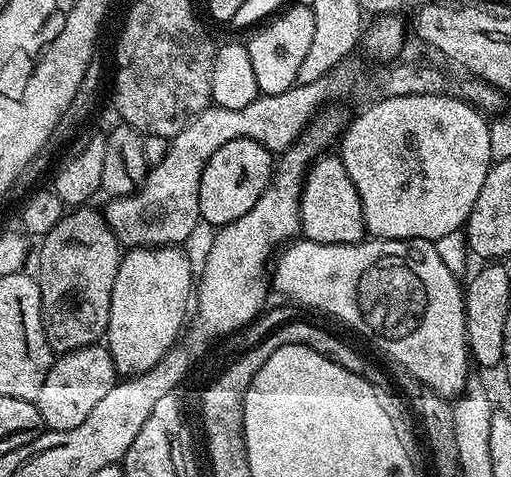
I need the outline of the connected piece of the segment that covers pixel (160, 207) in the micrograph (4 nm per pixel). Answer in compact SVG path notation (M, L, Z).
M347 60L341 62L336 68L332 68L320 80L312 80L312 84L298 82L288 92L279 94L264 94L245 108L220 108L210 105L204 112L200 112L186 125L182 131L169 139L166 155L160 164L149 167L146 171L146 179L138 187L135 193L123 198L110 198L104 207L104 217L123 247L137 248L140 246L176 246L186 244L186 241L194 234L194 229L200 226L200 176L206 167L206 161L216 152L216 148L224 148L228 140L256 140L264 144L272 152L287 150L296 139L304 132L304 128L312 121L315 114L319 113L333 98L346 98L360 96L365 100L377 100L380 98L395 98L396 96L412 96L413 94L440 94L447 89L446 78L434 66L426 62L402 62L395 60L389 64L369 64L366 67L362 62Z

